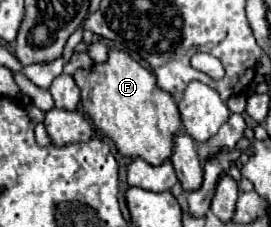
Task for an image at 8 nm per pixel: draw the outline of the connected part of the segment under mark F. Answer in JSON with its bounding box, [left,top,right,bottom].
[74,50,182,166]

